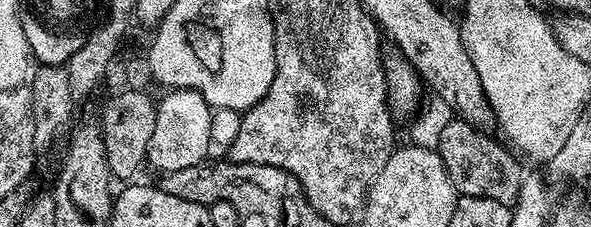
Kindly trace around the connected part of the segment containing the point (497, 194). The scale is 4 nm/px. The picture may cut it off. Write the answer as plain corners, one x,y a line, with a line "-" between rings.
452,119
449,122
437,142
437,152
445,163
456,194
477,199
493,199
493,203
502,205
515,205
525,170
519,166
520,158
506,144
503,145
498,145
487,131
470,125
467,121

